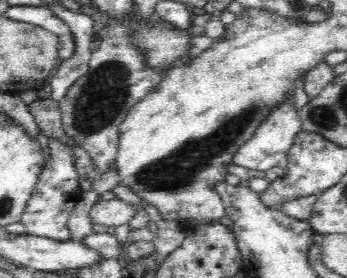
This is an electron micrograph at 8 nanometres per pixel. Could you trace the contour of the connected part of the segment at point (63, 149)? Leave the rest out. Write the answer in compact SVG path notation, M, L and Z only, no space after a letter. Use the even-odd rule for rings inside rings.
M48 137L47 150L49 158L40 174L35 190L21 215L20 222L24 224L25 233L56 241L69 238L67 228L67 215L75 203L81 198L81 189L78 184L77 152L72 144L63 139Z

